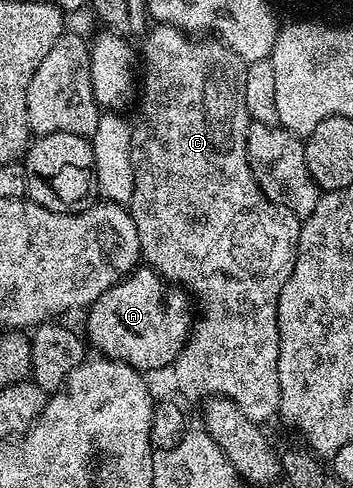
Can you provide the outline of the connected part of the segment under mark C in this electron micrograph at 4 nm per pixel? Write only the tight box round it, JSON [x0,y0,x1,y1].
[130,23,302,423]

